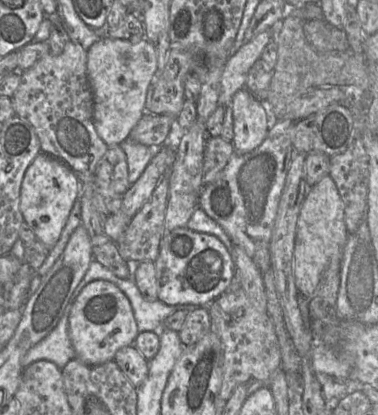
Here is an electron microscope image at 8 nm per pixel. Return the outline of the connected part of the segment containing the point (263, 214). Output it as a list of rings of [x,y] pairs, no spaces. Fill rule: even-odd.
[[[288,119],[273,120],[262,144],[251,152],[234,152],[224,169],[211,183],[203,187],[199,197],[198,207],[222,227],[234,245],[241,247],[246,252],[257,265],[261,274],[271,267],[268,248],[286,177],[296,153],[289,136],[289,129],[294,123]]]

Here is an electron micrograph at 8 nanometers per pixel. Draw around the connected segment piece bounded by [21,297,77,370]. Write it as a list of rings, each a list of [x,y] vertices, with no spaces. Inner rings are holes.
[[[77,297],[72,303],[68,303],[57,326],[28,350],[21,360],[23,369],[36,361],[48,360],[62,370],[71,359],[75,358],[76,353],[69,336],[69,315],[76,299]]]

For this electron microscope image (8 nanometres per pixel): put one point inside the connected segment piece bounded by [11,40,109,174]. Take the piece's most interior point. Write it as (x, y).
(54, 95)

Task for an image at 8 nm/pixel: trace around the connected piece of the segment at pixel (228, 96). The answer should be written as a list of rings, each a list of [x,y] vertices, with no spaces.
[[[263,31],[230,56],[223,68],[219,105],[230,106],[234,94],[245,88],[247,75],[254,63],[261,58],[264,48],[273,40],[273,32]]]

